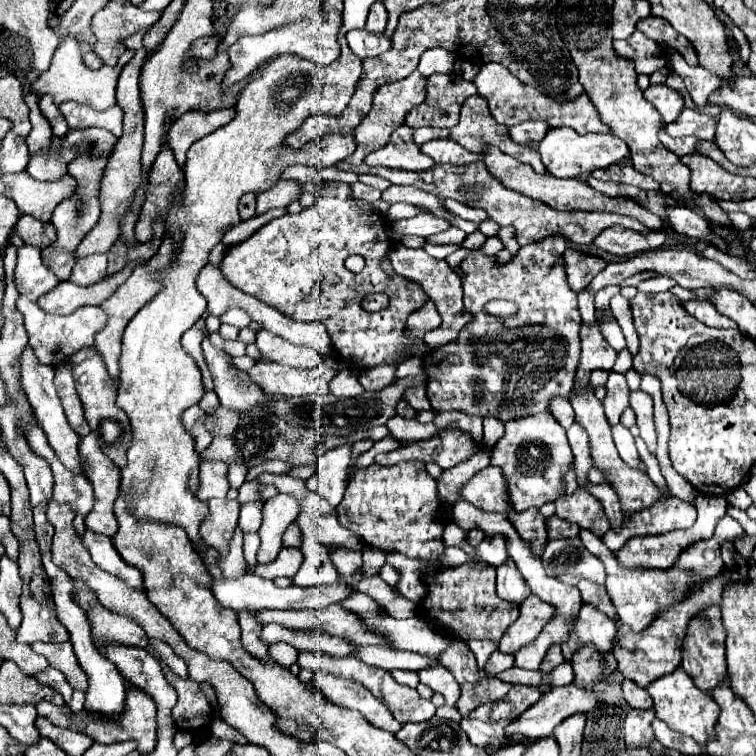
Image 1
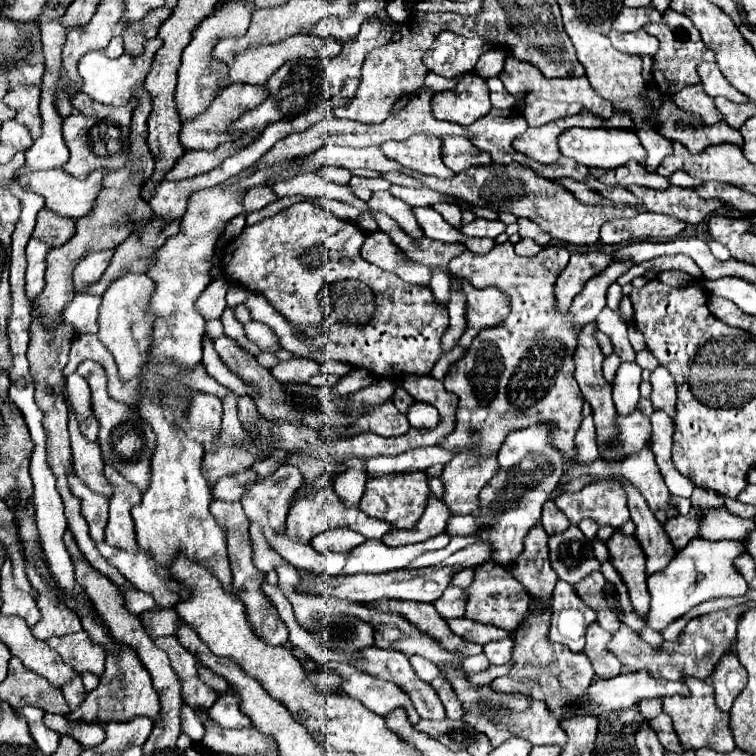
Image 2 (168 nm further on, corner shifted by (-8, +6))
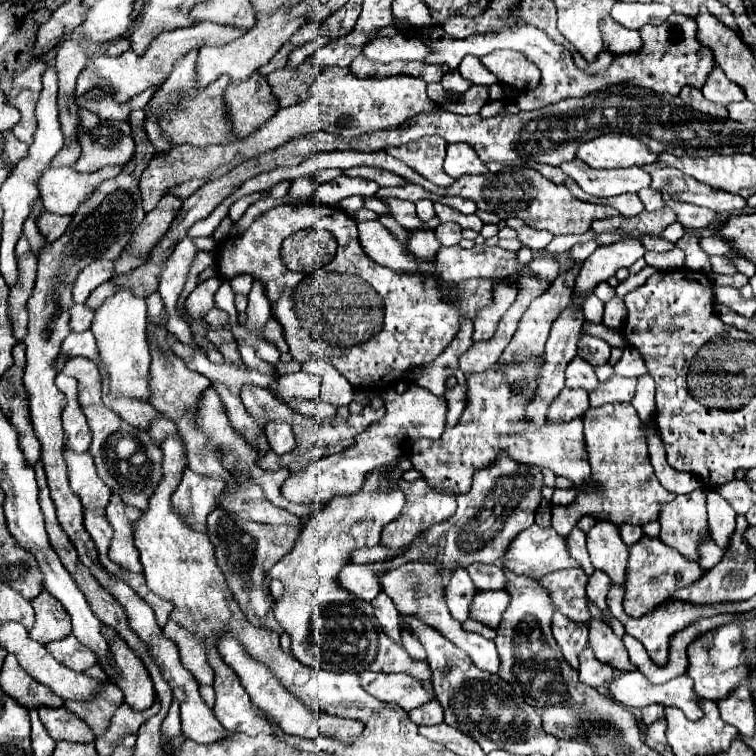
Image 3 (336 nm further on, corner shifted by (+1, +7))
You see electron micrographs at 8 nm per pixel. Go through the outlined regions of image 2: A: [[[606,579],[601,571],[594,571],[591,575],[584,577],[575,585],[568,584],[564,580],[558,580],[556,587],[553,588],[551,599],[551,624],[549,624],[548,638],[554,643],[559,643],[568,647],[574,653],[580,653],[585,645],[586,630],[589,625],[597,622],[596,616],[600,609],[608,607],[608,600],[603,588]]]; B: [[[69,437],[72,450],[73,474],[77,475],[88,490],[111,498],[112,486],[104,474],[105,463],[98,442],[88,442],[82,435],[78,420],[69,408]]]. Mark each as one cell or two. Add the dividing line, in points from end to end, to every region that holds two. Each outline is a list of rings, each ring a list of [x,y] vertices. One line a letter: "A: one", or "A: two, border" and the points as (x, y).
A: two, border (573, 585), (574, 591), (597, 611)
B: one

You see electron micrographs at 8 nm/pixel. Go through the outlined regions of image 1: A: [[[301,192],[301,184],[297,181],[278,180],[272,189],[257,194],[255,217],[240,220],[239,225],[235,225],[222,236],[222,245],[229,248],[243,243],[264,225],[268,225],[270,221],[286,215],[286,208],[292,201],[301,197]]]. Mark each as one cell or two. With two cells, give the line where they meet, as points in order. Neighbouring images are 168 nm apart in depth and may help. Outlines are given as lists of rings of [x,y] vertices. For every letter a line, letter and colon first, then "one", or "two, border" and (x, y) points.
A: two, border (285, 208), (270, 208), (262, 214), (255, 216)

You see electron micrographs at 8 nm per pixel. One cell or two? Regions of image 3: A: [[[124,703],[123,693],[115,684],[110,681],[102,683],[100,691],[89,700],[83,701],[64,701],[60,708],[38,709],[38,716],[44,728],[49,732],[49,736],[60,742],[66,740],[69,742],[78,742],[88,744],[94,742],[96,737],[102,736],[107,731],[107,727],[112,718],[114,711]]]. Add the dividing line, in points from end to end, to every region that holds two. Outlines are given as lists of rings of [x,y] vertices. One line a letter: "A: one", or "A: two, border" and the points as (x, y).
A: two, border (63, 707), (77, 715), (96, 736)

